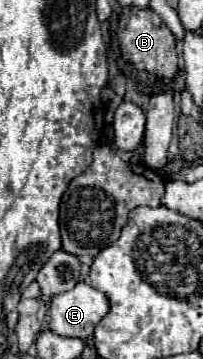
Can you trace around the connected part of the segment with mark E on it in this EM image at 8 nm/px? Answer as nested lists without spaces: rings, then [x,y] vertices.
[[[78,282],[72,290],[62,292],[50,302],[50,330],[58,336],[86,338],[94,332],[94,326],[108,314],[108,298]]]

